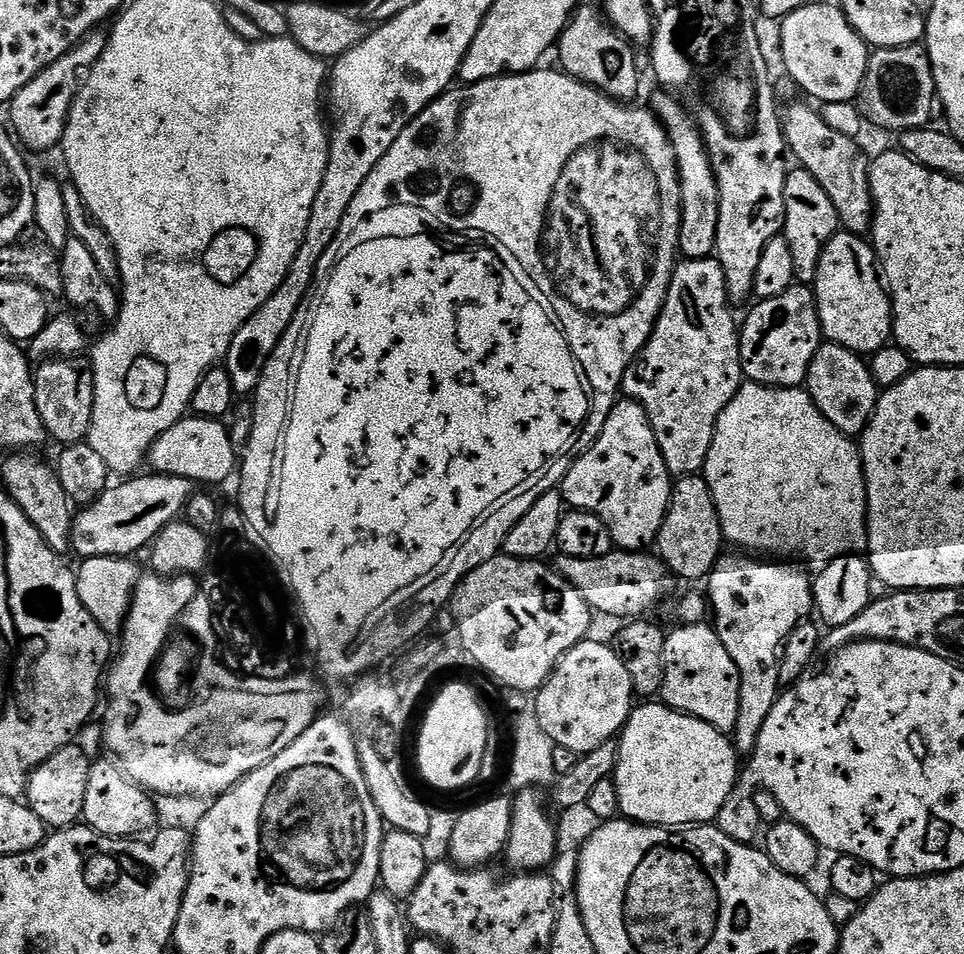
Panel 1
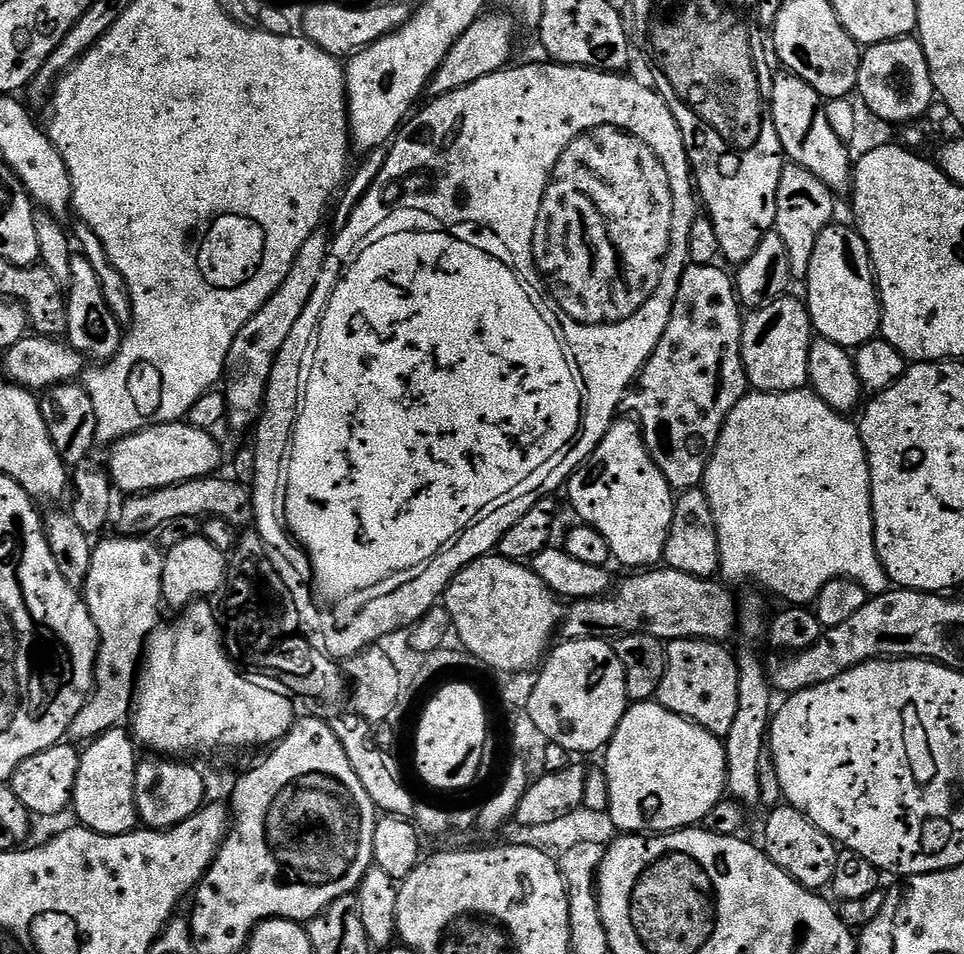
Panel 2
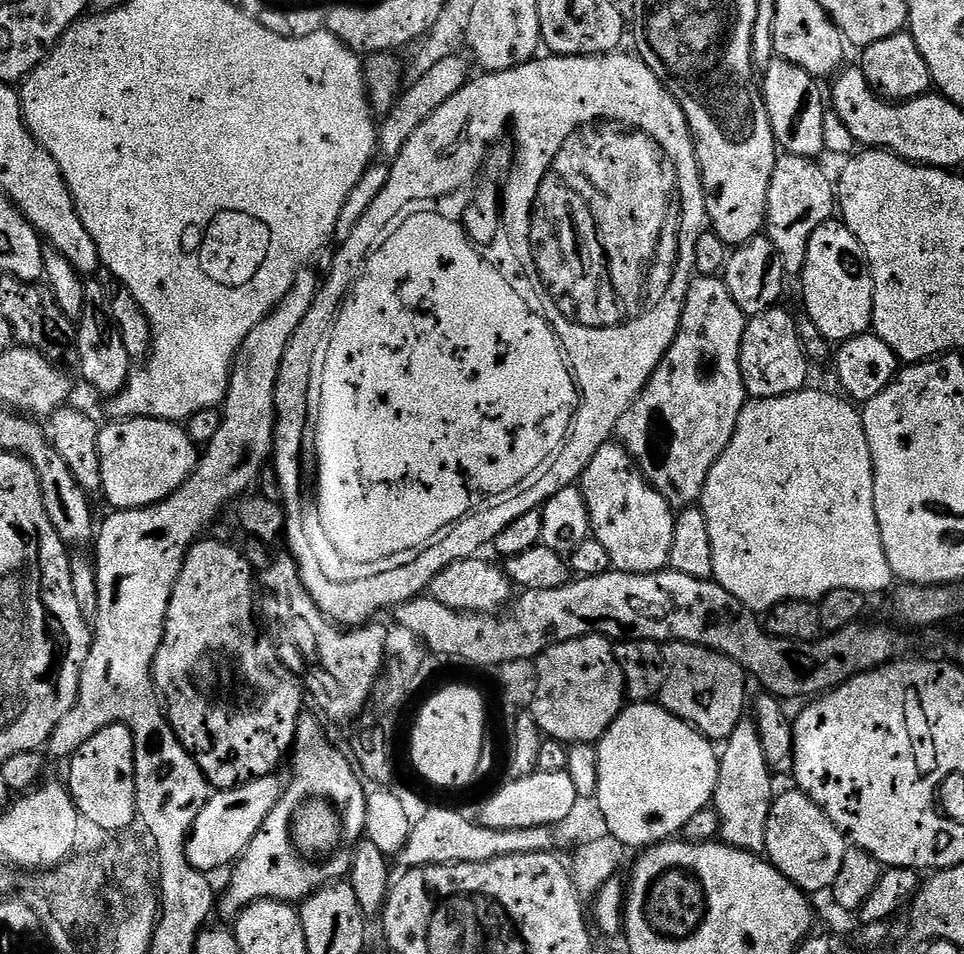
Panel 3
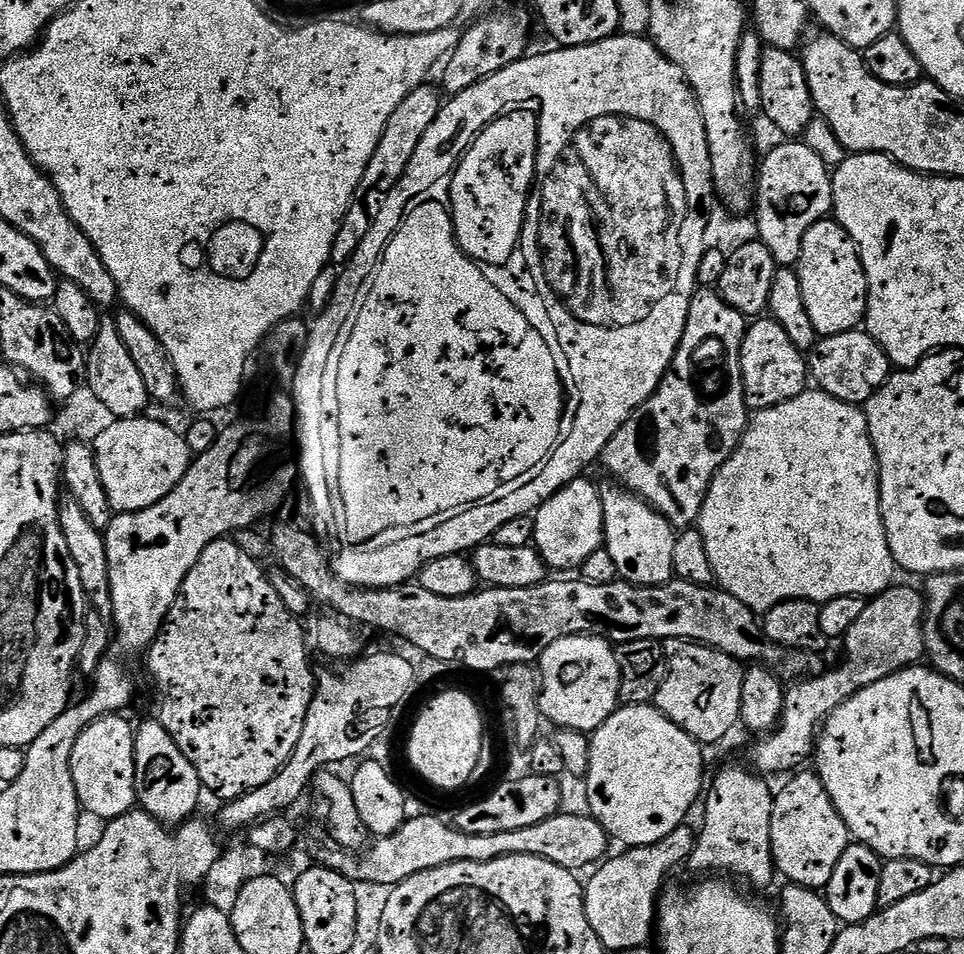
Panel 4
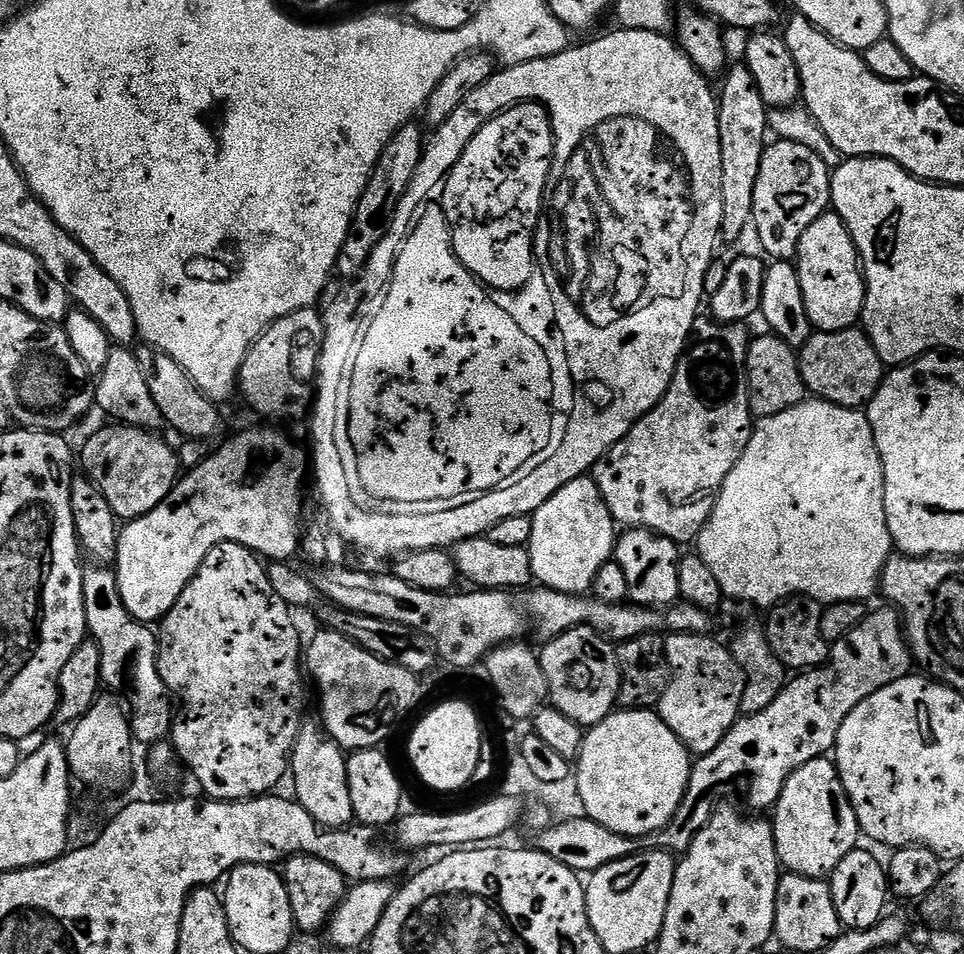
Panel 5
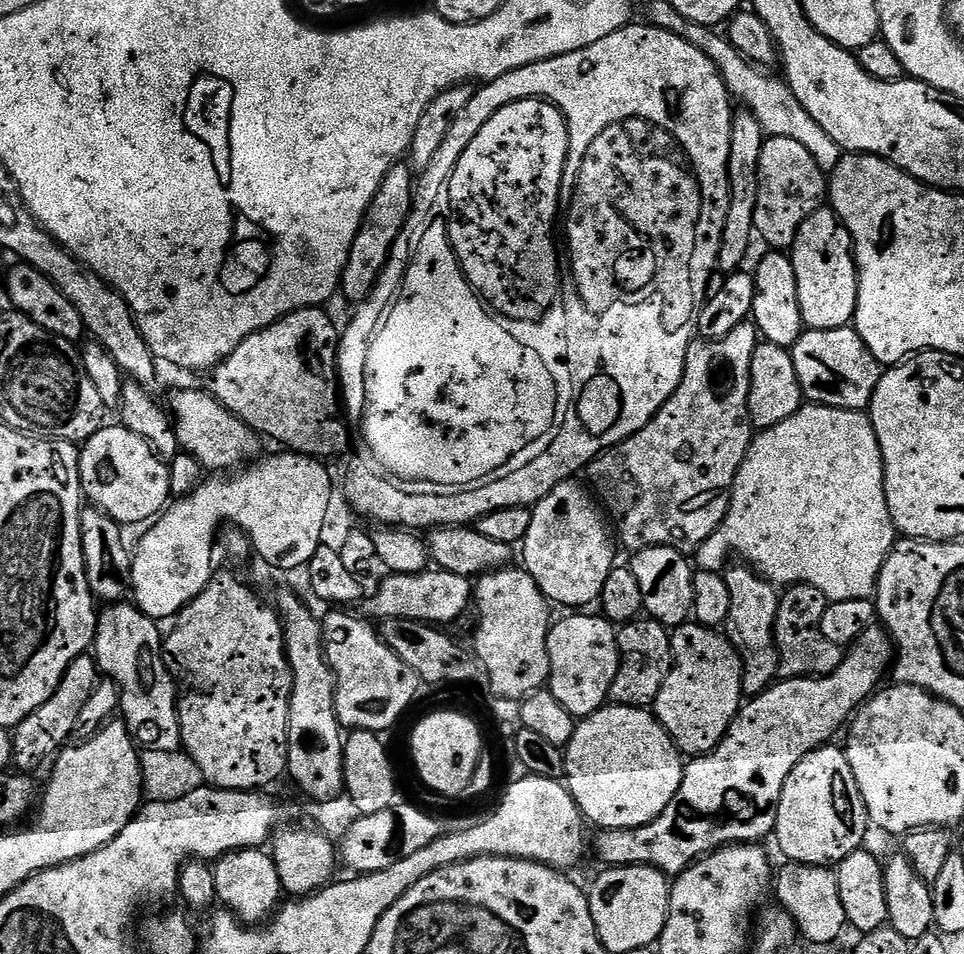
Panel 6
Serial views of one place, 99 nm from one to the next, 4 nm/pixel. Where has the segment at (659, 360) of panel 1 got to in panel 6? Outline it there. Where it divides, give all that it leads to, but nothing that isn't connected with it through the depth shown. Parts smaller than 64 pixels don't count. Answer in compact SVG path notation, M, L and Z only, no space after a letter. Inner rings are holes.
M751 322L734 326L734 330L730 330L730 334L726 334L726 338L718 338L717 340L693 339L686 354L682 382L676 393L658 410L656 417L646 426L636 428L635 431L628 434L621 444L615 444L607 452L601 452L588 465L586 477L588 476L589 481L587 480L587 483L590 485L591 491L598 497L599 503L606 509L615 535L617 537L620 535L620 540L629 548L629 553L635 554L641 552L644 548L657 548L658 546L695 550L700 547L702 542L706 542L706 538L710 538L710 534L714 534L714 530L718 530L718 526L724 521L724 515L728 513L728 498L732 491L732 484L735 482L738 470L746 458L748 447L752 444L754 435L752 420L748 417L748 399L750 398L750 386L752 385L750 366L757 343L758 333L755 324Z

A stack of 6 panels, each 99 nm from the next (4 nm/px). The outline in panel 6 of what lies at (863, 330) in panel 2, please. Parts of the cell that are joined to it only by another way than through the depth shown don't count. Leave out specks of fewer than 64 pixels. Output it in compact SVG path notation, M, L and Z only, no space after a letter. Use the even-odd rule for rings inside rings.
M821 206L802 222L790 249L794 278L798 278L798 306L802 306L802 318L809 329L834 330L846 328L856 315L856 295L860 285L856 271L856 258L852 247L852 236L840 220L840 215L830 206Z

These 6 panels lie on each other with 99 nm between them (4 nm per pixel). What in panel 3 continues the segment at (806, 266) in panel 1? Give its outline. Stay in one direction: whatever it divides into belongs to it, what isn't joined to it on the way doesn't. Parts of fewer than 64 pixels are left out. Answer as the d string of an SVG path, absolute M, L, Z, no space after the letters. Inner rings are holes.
M781 155L774 166L768 191L768 219L766 235L778 250L782 266L789 277L799 277L806 262L806 246L810 246L810 234L818 226L833 219L838 204L838 192L834 180L819 168L815 159L806 156Z

